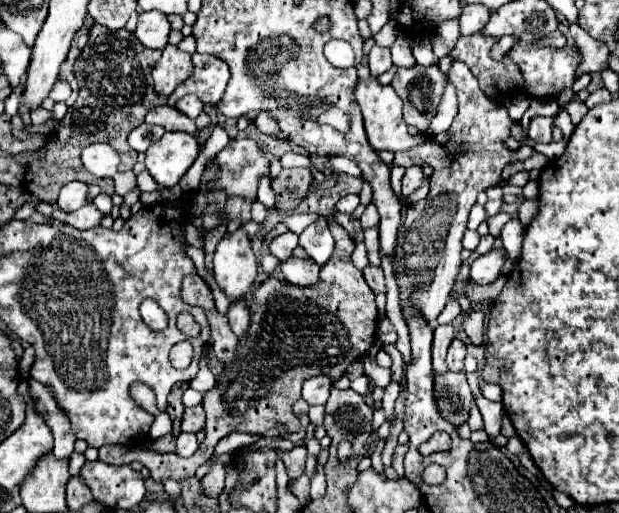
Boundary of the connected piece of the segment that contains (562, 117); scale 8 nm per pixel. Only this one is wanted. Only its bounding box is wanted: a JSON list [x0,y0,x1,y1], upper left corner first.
[553,110,575,138]

